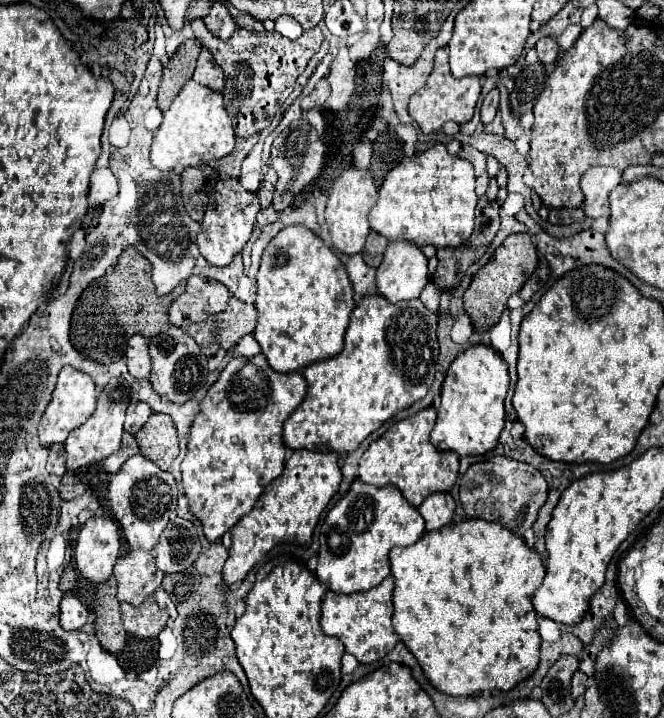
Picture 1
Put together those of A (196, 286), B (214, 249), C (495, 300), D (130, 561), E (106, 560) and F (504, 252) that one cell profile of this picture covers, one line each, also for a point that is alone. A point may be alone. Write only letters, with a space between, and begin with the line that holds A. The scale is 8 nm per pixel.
A
B
C F
D
E

